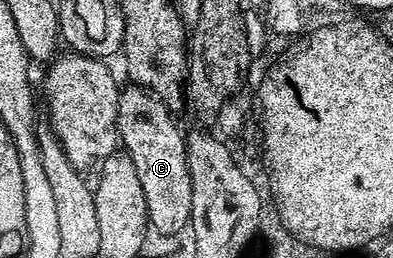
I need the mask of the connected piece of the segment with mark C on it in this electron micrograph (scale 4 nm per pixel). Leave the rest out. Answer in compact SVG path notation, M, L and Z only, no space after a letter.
M134 85L121 89L120 107L116 109L118 138L123 153L134 164L138 184L142 184L144 206L148 209L148 226L160 234L187 231L192 221L188 148L185 135L182 130L180 134L175 120L173 112L147 90Z

